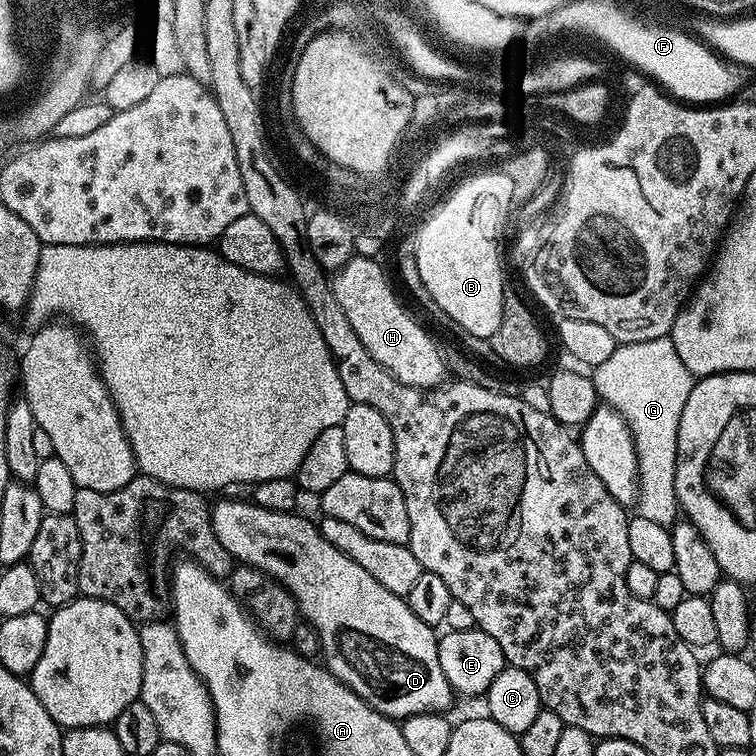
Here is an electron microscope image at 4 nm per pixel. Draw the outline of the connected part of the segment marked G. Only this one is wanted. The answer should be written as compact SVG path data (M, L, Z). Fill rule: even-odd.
M665 338L620 344L614 350L614 354L606 358L606 362L591 369L590 375L596 387L597 397L628 423L628 429L632 431L636 443L640 489L636 495L635 511L649 522L658 522L658 526L671 529L680 512L680 503L674 490L674 470L678 462L678 422L682 422L682 410L686 407L686 398L690 398L690 390L694 383L692 372L686 370L686 366L682 366L678 350L674 350L671 339Z

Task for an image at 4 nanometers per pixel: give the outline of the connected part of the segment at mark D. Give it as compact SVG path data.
M244 500L213 503L212 532L233 561L262 570L290 590L301 617L318 634L328 672L374 710L397 722L414 714L447 713L454 693L438 662L433 625L422 622L405 597L390 594L358 562L334 550L313 521L296 516L295 511L262 510Z

